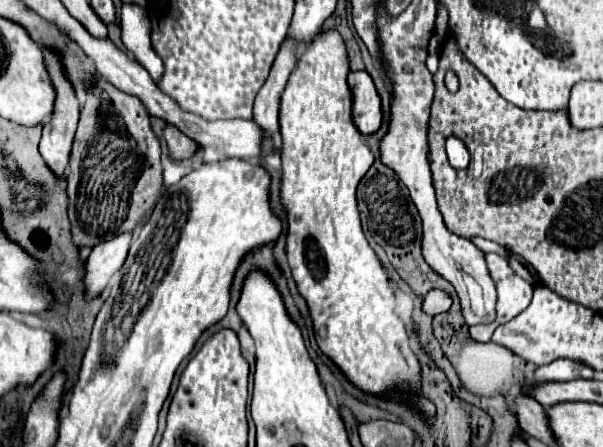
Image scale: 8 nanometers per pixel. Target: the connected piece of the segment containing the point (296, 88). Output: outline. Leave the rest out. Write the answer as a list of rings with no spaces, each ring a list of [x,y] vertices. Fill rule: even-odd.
[[[329,29],[327,33],[319,33],[319,39],[309,45],[305,57],[301,57],[301,65],[293,71],[293,81],[287,81],[281,97],[279,133],[283,139],[283,171],[279,199],[287,215],[287,263],[299,295],[307,301],[319,349],[363,393],[381,399],[397,399],[403,405],[409,405],[427,423],[433,423],[435,405],[421,395],[421,365],[409,345],[407,327],[395,311],[395,295],[389,277],[361,231],[355,191],[375,157],[365,145],[365,137],[357,133],[357,127],[351,121],[347,75],[349,61],[343,39],[337,29]]]

